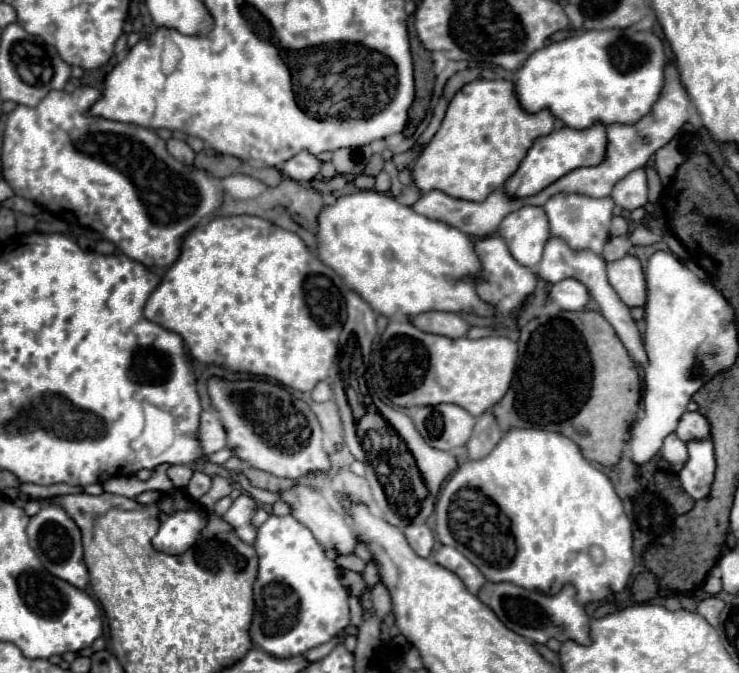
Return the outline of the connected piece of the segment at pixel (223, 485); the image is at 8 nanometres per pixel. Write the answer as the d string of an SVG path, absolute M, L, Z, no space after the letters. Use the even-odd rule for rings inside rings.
M213 475L211 481L213 481L213 483L211 483L209 493L199 499L199 503L201 503L205 509L213 509L213 503L215 503L217 499L221 499L221 497L225 497L225 495L231 493L231 483L229 483L225 477Z

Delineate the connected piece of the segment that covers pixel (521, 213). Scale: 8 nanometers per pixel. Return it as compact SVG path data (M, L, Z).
M527 205L509 213L499 225L499 235L521 265L535 267L551 235L543 207Z

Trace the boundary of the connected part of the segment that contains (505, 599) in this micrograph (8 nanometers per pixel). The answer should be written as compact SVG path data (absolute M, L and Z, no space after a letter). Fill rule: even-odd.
M485 583L483 589L477 595L485 605L489 605L495 615L517 635L535 641L545 643L547 639L555 637L559 641L573 639L577 643L587 645L589 643L589 617L575 601L575 589L567 585L559 595L545 595L539 591L527 591L523 587L517 587L513 583Z

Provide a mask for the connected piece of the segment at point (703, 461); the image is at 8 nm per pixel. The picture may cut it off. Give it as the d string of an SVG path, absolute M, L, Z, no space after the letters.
M691 441L687 443L689 461L679 471L681 485L695 501L705 499L711 491L715 475L715 455L711 441Z

